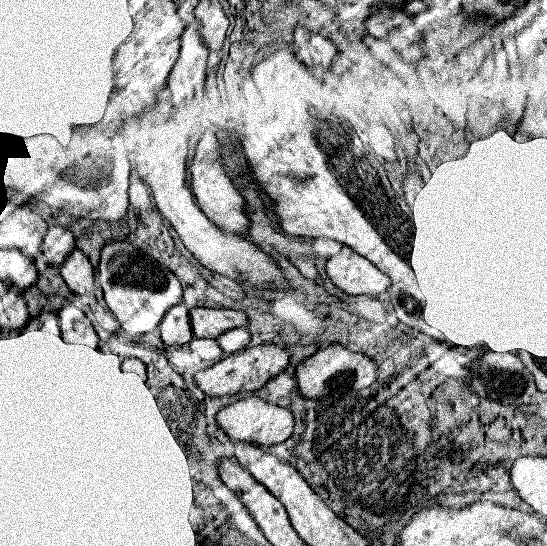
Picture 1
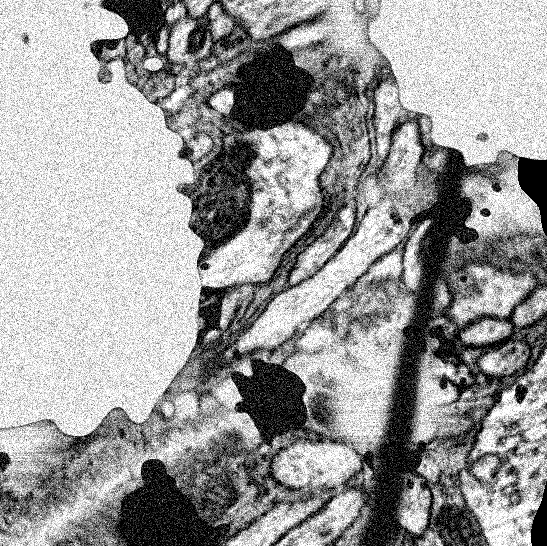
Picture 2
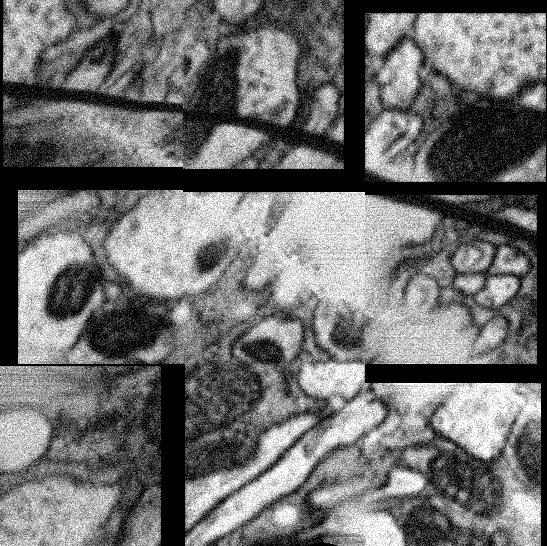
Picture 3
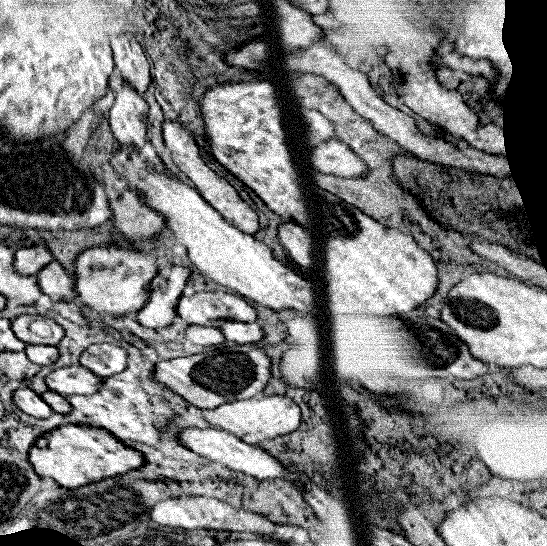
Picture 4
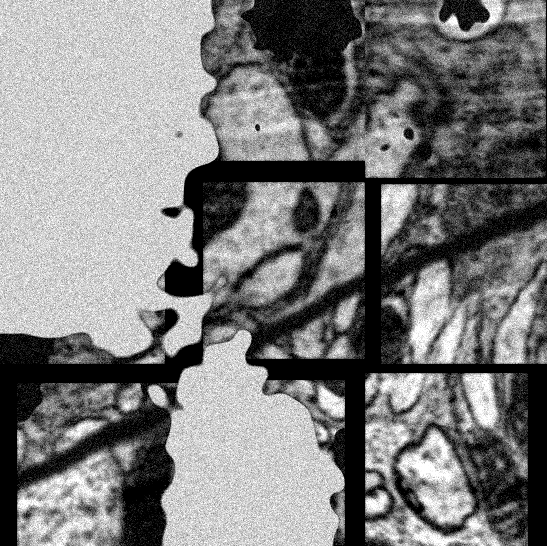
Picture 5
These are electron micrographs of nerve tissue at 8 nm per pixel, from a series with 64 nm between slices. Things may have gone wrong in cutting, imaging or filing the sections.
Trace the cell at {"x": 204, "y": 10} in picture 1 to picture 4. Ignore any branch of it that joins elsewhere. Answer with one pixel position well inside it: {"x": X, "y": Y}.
{"x": 128, "y": 58}

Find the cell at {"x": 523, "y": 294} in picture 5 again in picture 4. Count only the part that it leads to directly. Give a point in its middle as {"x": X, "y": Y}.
{"x": 197, "y": 512}

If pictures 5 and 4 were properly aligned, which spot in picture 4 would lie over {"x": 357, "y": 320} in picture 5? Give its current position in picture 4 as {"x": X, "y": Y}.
{"x": 239, "y": 346}

